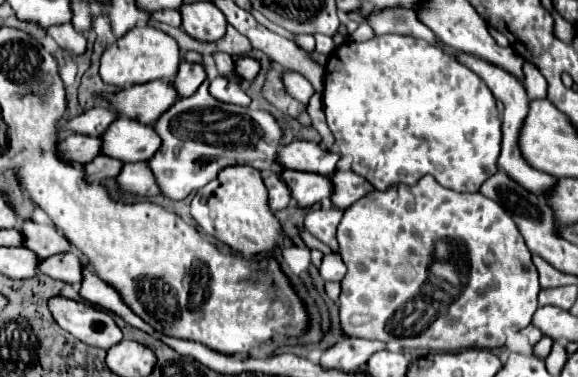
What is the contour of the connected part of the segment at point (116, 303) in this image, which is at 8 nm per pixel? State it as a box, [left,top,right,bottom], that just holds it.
[80,270,150,330]

